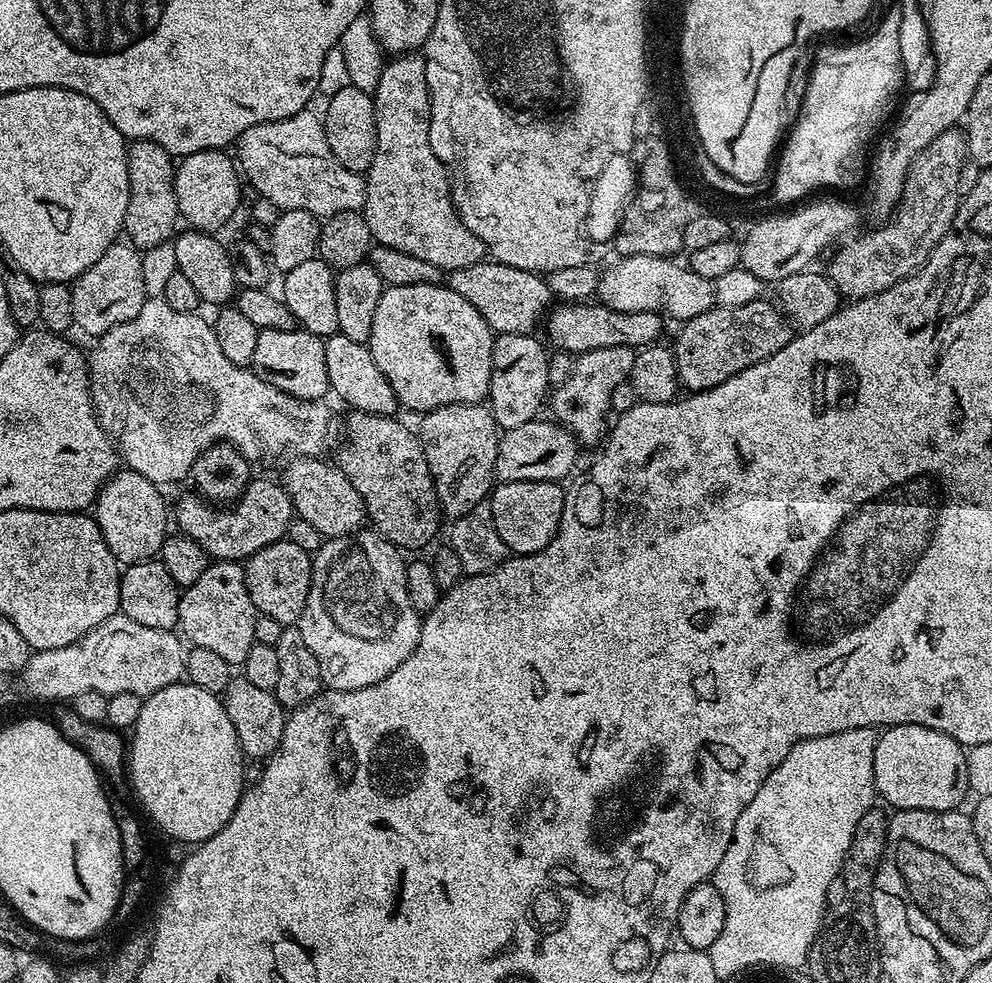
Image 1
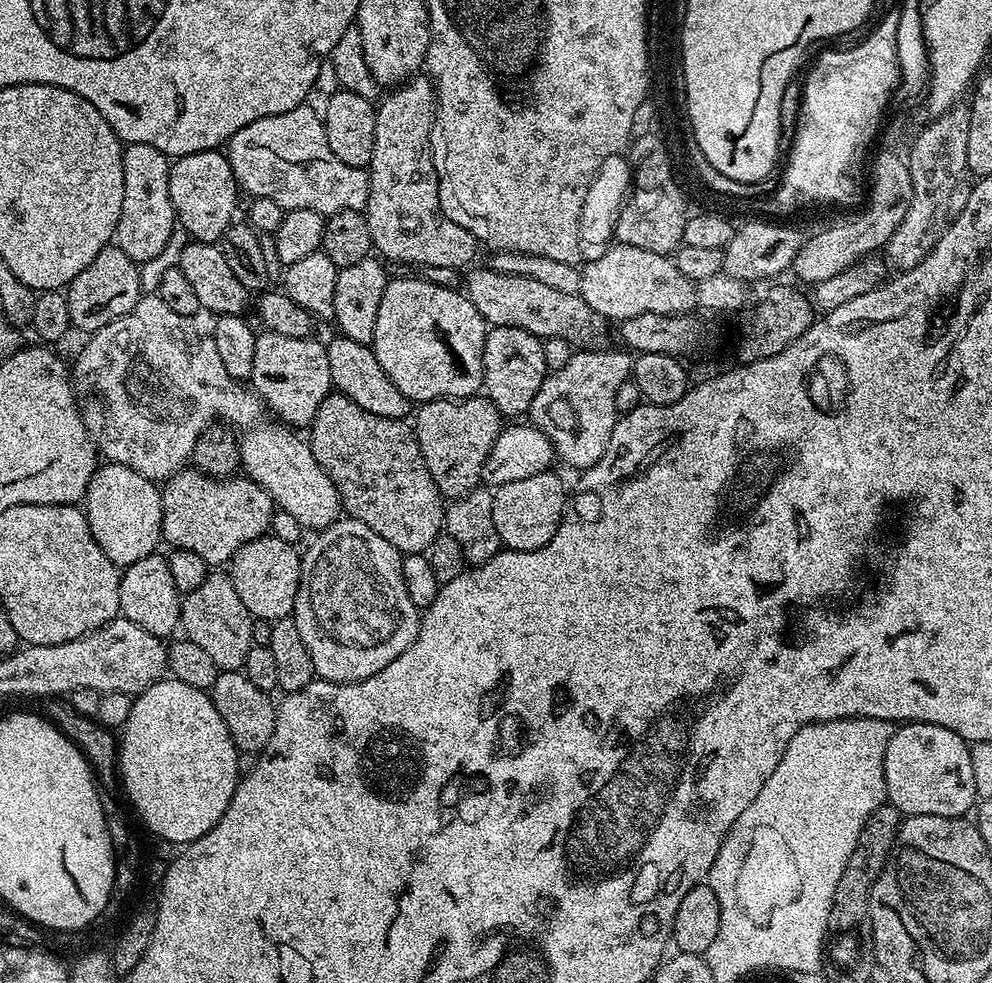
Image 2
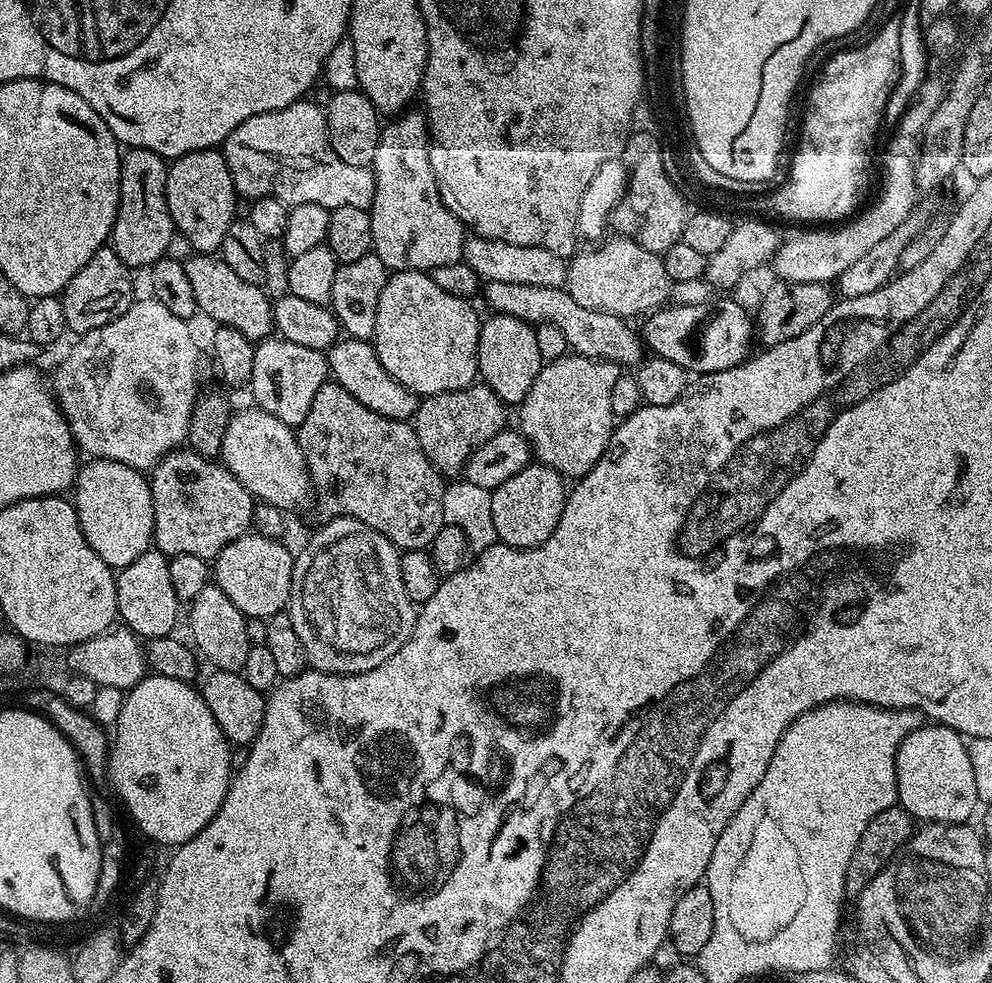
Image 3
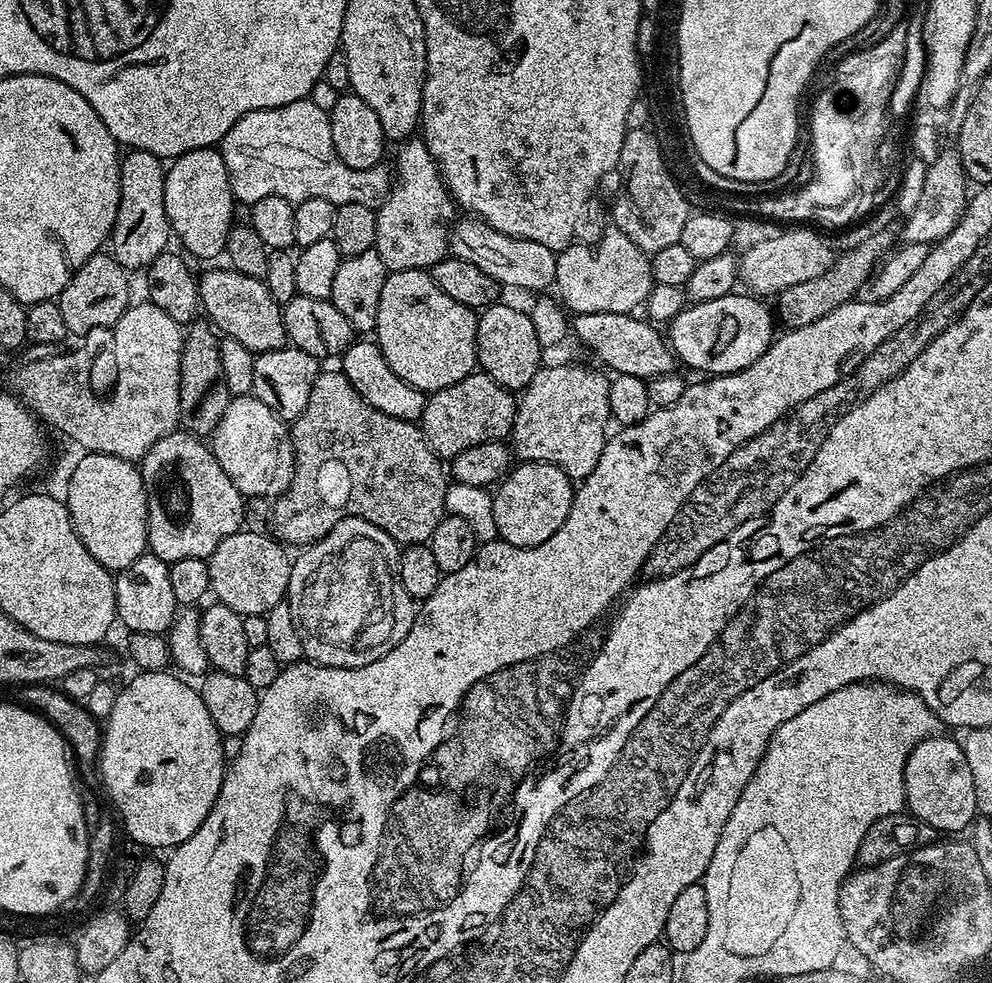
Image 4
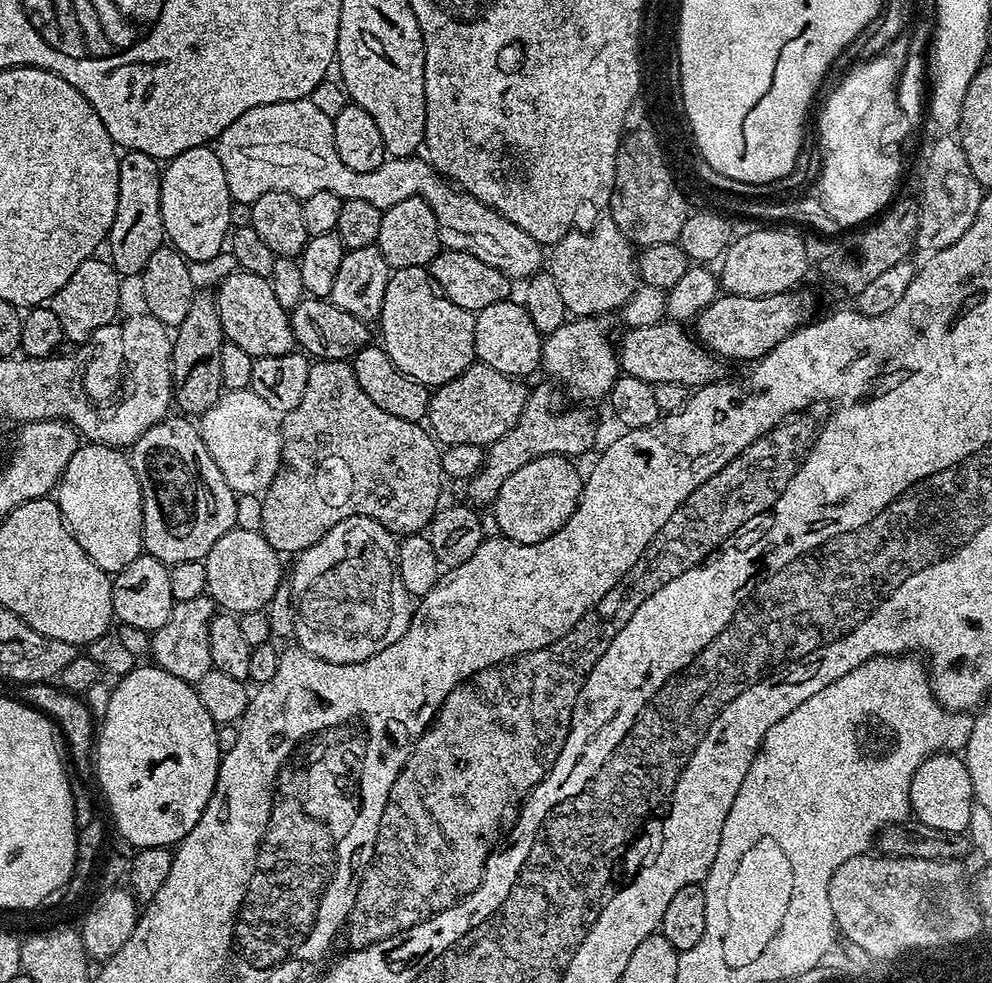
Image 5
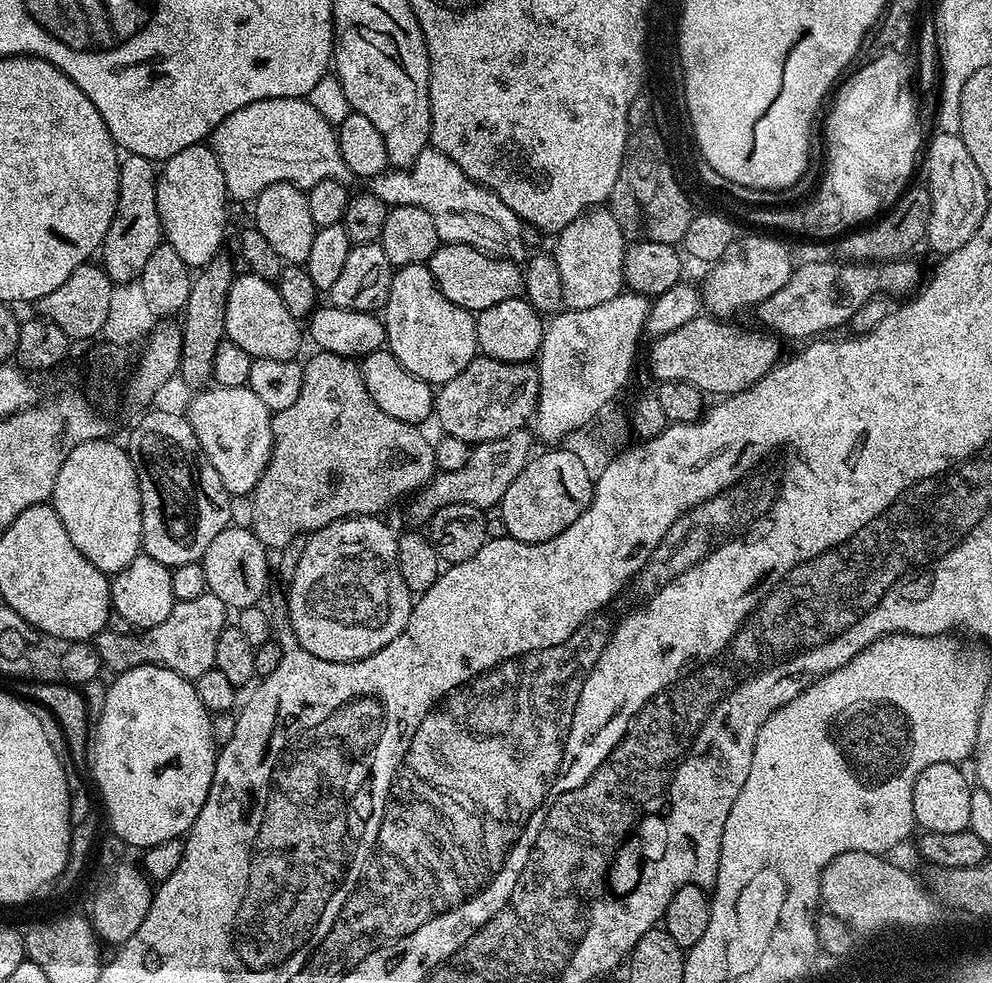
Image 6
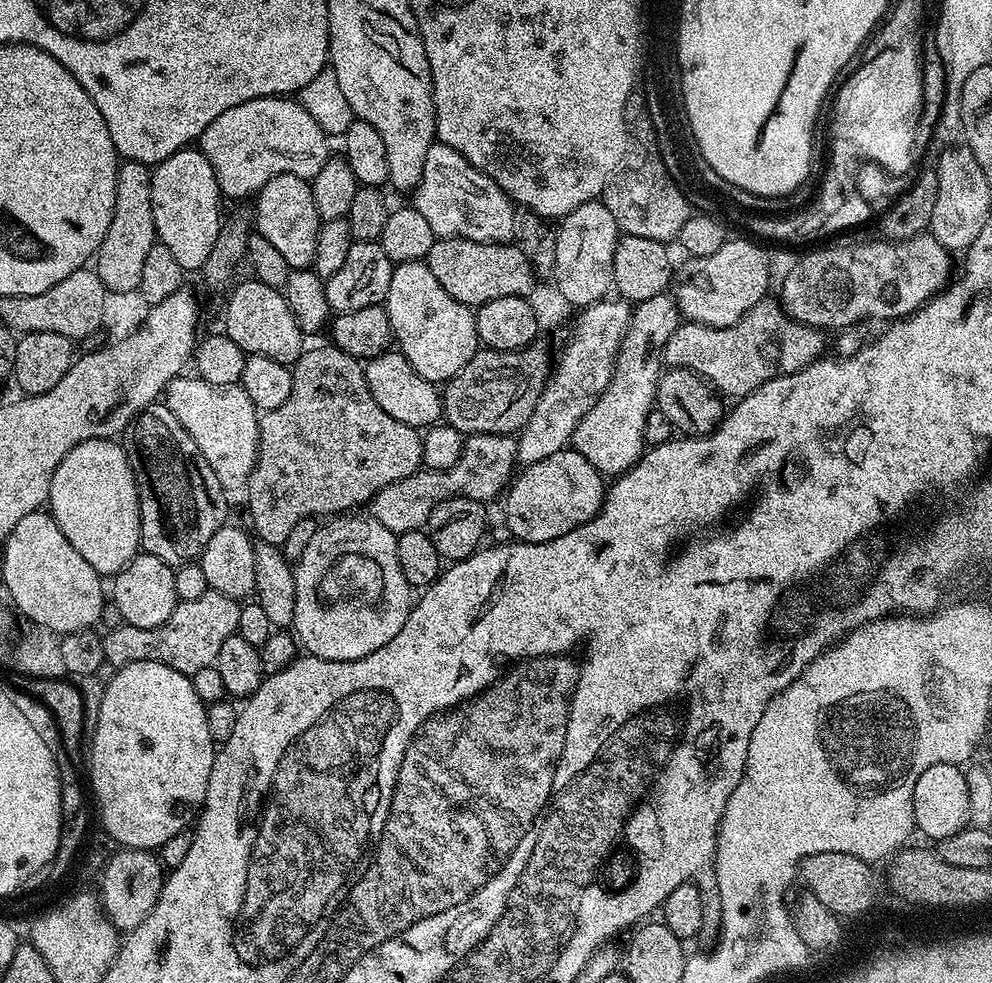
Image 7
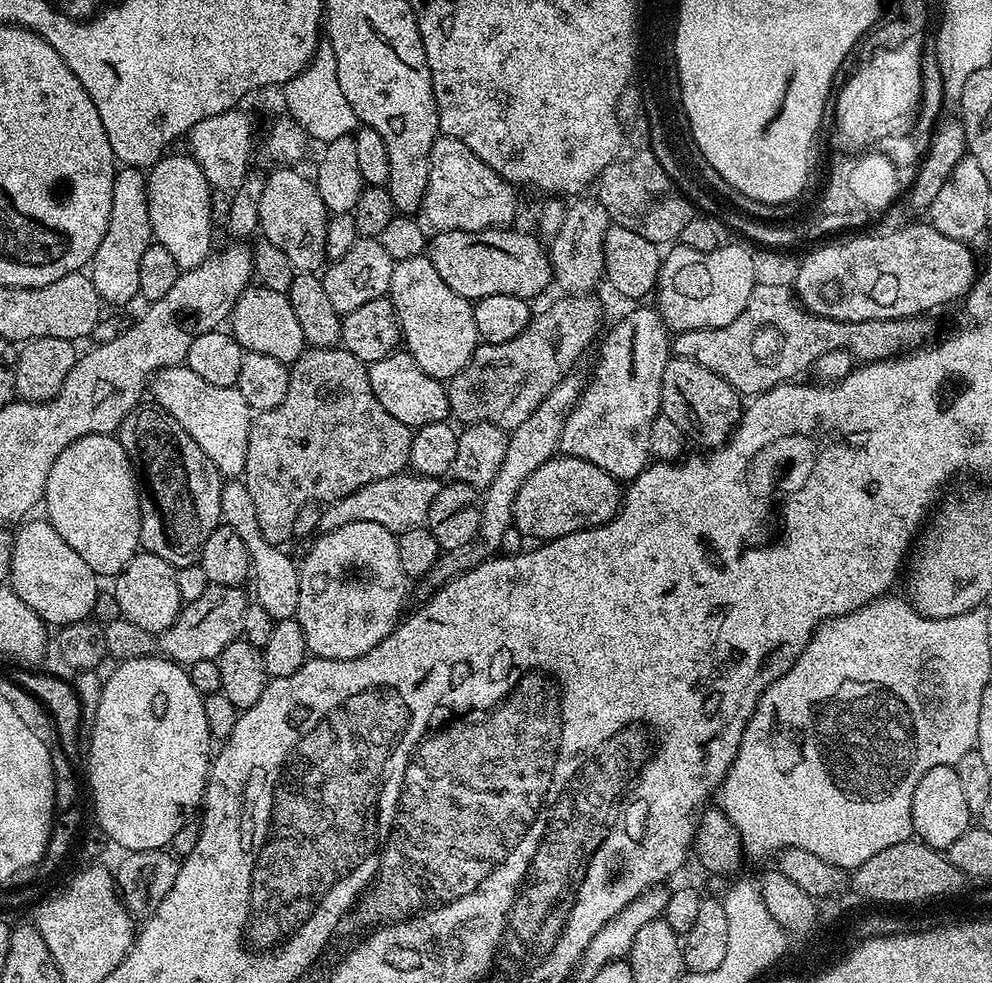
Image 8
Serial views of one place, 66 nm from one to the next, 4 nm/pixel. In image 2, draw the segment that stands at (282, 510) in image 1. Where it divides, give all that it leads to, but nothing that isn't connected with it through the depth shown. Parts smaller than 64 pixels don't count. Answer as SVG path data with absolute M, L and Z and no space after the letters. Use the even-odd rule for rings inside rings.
M185 466L179 472L169 476L160 493L162 502L162 536L172 543L173 549L194 550L198 558L205 560L209 566L224 566L231 561L232 555L246 542L254 542L259 536L265 535L272 524L274 505L270 494L262 490L254 481L243 474L231 478L217 478L199 472L197 468Z

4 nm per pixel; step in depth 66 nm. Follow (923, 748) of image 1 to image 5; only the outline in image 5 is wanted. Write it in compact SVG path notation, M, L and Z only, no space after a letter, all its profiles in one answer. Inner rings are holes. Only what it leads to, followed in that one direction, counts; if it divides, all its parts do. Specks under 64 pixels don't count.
M945 751L927 756L914 770L910 782L911 815L926 826L934 826L934 830L950 830L963 833L970 822L970 814L974 807L970 774L966 770L963 759L959 755Z

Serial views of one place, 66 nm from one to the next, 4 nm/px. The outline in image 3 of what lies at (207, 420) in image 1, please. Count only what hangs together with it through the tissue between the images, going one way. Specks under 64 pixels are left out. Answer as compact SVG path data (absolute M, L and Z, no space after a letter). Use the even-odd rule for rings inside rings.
M154 298L151 300L133 299L126 314L114 318L102 328L104 336L98 342L98 346L94 346L94 350L88 350L86 344L83 344L79 339L73 343L73 348L69 350L68 357L61 362L60 369L53 376L50 376L50 387L52 395L56 397L56 402L60 406L60 413L66 418L72 431L72 437L76 439L77 449L81 453L89 452L87 455L97 460L113 460L114 462L122 462L131 468L151 470L168 453L177 451L187 441L192 411L202 392L202 387L200 388L200 348L196 345L196 340L192 337L192 332L188 327L190 327L189 321L178 318L178 314L170 314L170 310L166 310L166 306L162 306L162 302L158 302Z

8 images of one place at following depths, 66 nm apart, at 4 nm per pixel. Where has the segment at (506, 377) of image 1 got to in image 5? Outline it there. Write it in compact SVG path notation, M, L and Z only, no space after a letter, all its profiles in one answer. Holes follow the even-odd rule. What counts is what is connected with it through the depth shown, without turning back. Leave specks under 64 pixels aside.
M509 298L502 302L494 302L494 306L486 306L475 313L474 350L479 363L490 366L502 374L513 378L528 378L535 368L539 369L544 355L542 334L530 322L530 314L523 303Z

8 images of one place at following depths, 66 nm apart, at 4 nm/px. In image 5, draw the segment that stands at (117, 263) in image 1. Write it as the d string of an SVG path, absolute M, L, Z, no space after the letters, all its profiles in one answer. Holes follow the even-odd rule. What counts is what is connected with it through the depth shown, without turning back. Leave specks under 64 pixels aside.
M93 258L82 262L74 274L70 274L70 282L58 290L50 301L54 314L58 314L58 322L62 322L65 340L73 340L81 345L102 326L113 323L117 319L119 308L119 286L121 275L104 258Z

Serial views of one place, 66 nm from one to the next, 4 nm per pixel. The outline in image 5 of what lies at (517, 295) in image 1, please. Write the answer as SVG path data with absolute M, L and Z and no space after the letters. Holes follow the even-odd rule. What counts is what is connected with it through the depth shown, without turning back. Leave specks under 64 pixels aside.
M661 322L659 324L647 324L641 328L628 328L625 336L618 340L618 355L620 367L627 375L634 378L642 378L642 382L650 385L662 382L674 382L682 384L689 390L703 388L706 384L715 384L725 379L725 361L717 358L713 352L709 352L691 331L684 332L685 325L680 322Z

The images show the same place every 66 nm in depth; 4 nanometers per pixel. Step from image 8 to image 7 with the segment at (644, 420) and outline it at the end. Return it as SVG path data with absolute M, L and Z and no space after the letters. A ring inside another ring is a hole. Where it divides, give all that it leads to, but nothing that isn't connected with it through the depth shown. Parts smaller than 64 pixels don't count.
M665 294L646 298L632 309L632 320L622 338L616 369L598 402L578 422L570 444L605 477L615 478L640 463L646 451L646 418L654 411L656 387L662 371L662 353L682 317L676 301Z

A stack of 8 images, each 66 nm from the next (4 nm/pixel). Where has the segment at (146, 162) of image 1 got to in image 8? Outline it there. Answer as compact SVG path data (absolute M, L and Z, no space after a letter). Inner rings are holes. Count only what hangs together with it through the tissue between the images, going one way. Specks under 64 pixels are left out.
M117 167L114 194L110 198L110 222L90 265L94 290L98 290L105 305L128 304L140 296L138 269L142 263L142 254L146 254L153 243L145 173L139 168Z

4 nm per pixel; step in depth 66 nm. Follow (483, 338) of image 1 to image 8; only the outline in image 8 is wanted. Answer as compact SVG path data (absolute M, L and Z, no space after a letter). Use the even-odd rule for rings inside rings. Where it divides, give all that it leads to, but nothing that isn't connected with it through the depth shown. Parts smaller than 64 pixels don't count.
M427 254L393 263L387 299L398 314L403 347L426 374L447 382L470 362L478 343L472 304L446 286Z

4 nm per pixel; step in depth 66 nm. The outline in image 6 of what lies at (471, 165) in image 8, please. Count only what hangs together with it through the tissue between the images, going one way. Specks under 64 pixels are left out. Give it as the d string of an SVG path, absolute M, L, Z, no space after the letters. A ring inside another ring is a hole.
M431 146L424 148L408 168L392 168L380 176L373 176L370 190L383 204L418 206L426 210L443 243L468 244L504 260L520 262L525 259L524 236L520 233L522 222L518 214L514 214L498 194L474 182L457 164Z

